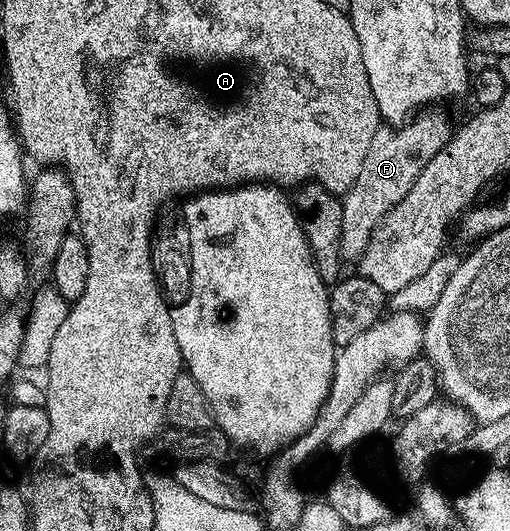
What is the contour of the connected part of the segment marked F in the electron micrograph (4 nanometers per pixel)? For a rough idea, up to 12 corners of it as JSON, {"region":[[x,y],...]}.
{"region":[[425,109],[374,132],[342,195],[340,254],[359,259],[453,127]]}

